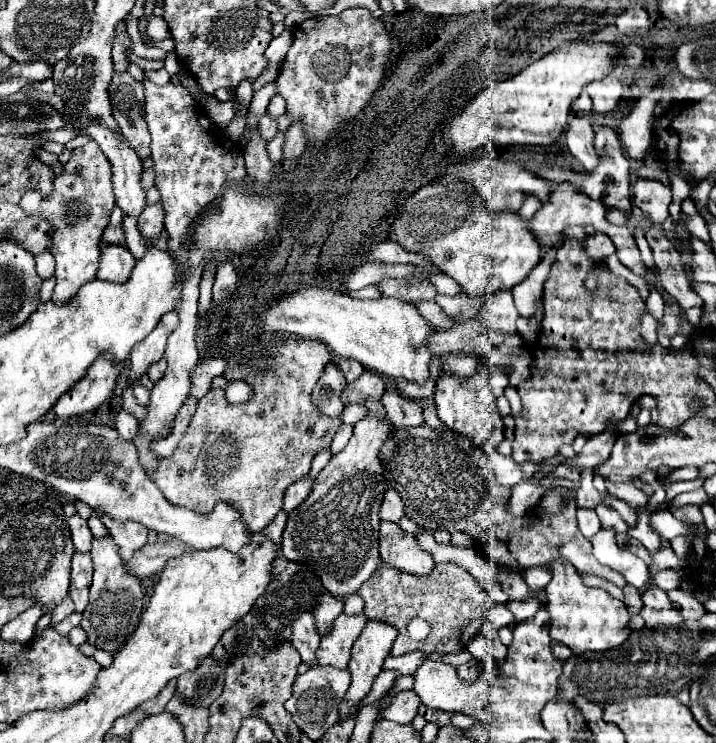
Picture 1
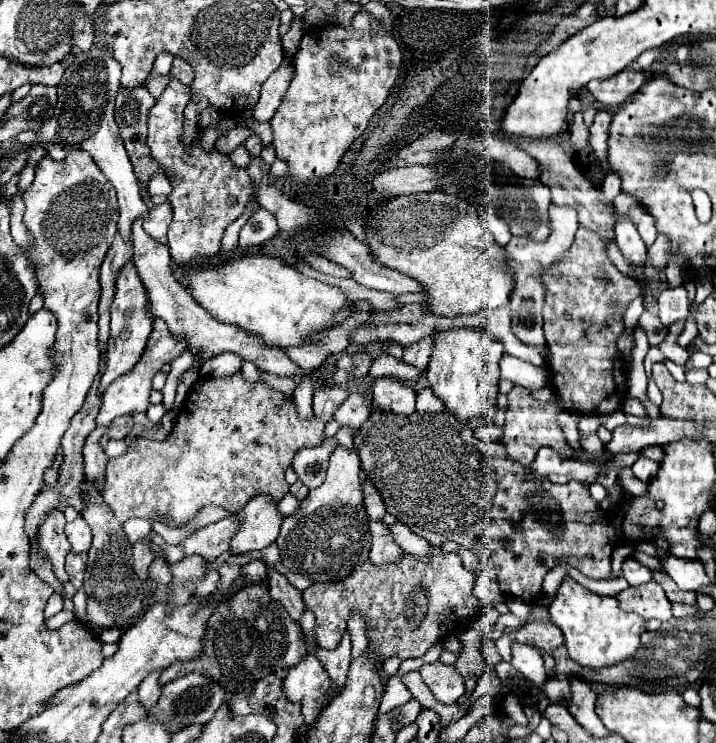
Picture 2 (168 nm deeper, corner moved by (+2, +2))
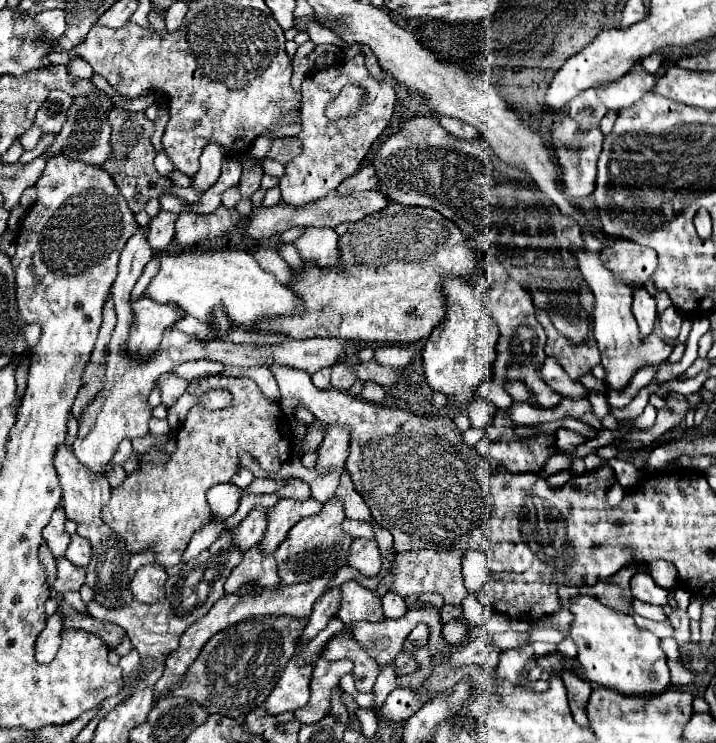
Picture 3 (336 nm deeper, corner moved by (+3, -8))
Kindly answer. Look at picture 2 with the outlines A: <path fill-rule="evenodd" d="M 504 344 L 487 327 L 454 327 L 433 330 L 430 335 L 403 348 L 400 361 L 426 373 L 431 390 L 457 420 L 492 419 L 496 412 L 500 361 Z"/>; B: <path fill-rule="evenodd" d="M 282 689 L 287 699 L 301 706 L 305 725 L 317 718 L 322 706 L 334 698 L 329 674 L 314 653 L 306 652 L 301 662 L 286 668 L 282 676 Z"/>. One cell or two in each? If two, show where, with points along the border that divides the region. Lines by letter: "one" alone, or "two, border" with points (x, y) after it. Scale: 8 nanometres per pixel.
A: two, border (431, 335), (432, 347), (425, 371)
B: one

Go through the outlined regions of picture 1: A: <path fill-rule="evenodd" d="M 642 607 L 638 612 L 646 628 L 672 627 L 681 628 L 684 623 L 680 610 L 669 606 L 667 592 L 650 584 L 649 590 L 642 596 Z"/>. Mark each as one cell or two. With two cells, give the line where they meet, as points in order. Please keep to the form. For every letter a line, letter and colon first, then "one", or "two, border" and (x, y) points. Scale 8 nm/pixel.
A: one

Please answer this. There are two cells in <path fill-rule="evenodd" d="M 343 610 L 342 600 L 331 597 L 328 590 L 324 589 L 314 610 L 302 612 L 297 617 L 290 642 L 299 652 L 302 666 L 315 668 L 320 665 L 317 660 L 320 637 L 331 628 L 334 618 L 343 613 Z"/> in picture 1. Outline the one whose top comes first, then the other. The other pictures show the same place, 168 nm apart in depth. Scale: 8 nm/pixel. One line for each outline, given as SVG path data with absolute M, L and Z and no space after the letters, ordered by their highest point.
M324 589L322 595L318 597L318 605L312 611L320 637L323 637L324 633L331 628L334 618L343 613L343 610L342 600L331 597L328 590Z
M312 611L300 613L295 620L291 635L291 644L301 657L302 666L318 667L318 648L320 646L320 632L317 632L316 621Z

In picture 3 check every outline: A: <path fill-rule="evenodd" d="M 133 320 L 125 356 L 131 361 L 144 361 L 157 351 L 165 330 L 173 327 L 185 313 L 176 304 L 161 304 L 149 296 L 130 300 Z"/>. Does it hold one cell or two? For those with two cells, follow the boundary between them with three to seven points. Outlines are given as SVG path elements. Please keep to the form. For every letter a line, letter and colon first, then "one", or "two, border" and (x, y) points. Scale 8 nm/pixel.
A: one

